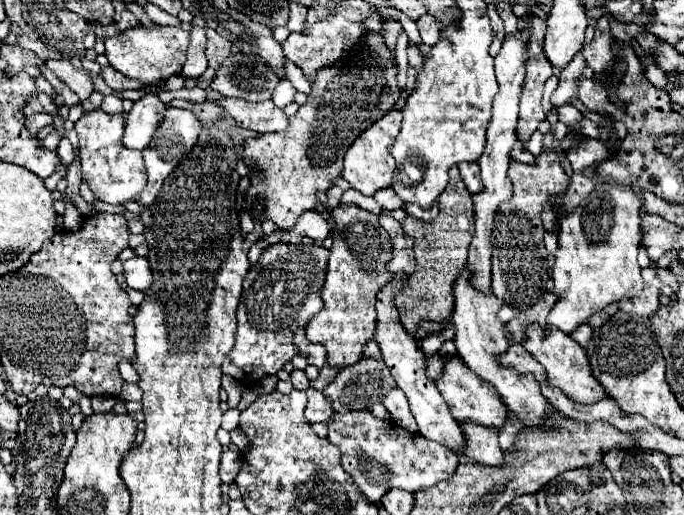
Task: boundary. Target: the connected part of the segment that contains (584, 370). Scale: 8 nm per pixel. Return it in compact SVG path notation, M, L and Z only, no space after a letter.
M529 325L527 341L523 345L547 369L549 383L553 387L565 391L571 401L581 403L581 405L593 405L593 403L605 399L607 393L601 389L601 383L597 379L593 379L593 373L589 369L589 359L587 359L583 347L573 337L567 337L559 329L551 329L547 333L547 337L543 337L543 335L545 335L545 329L541 329L537 325Z

